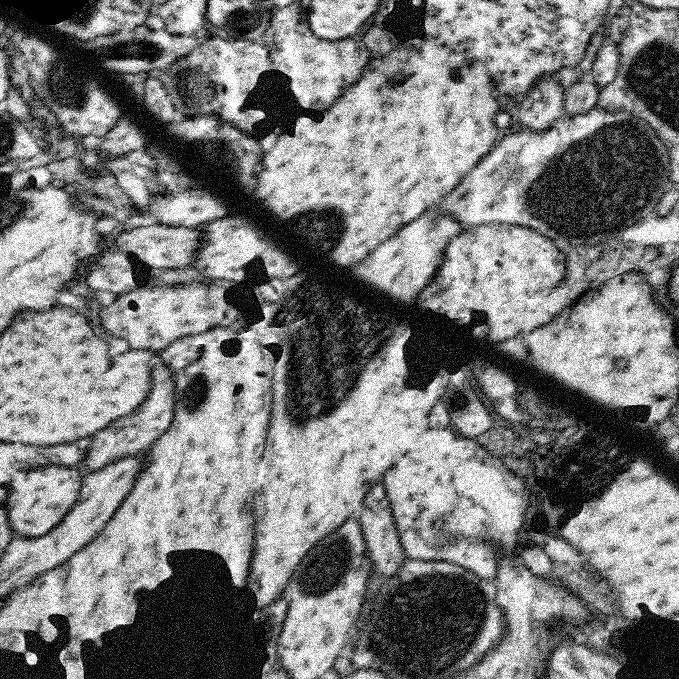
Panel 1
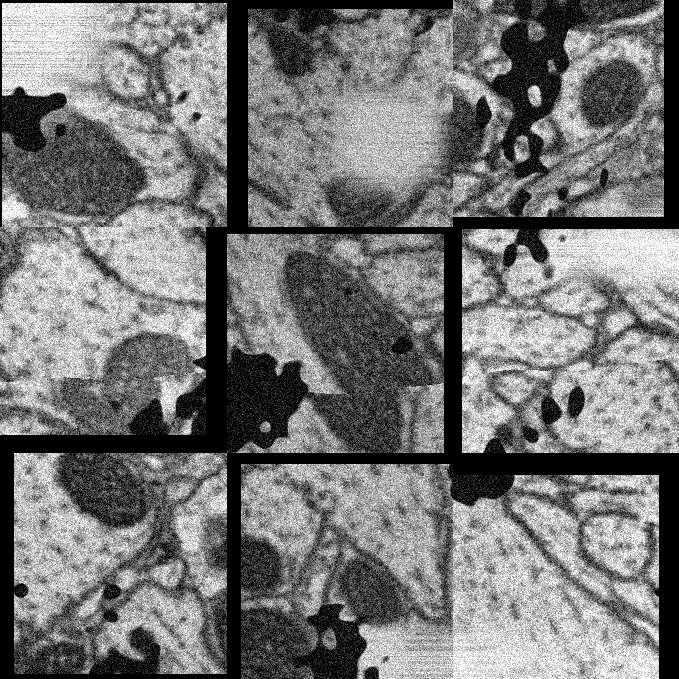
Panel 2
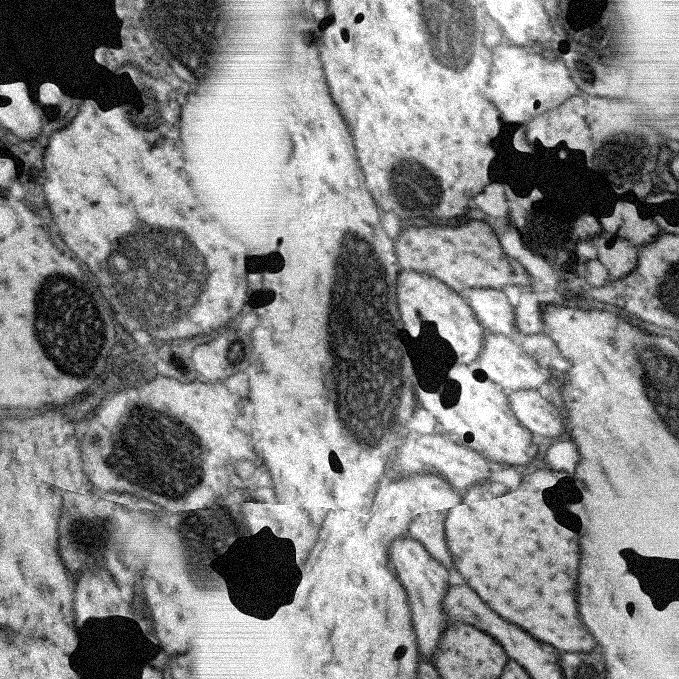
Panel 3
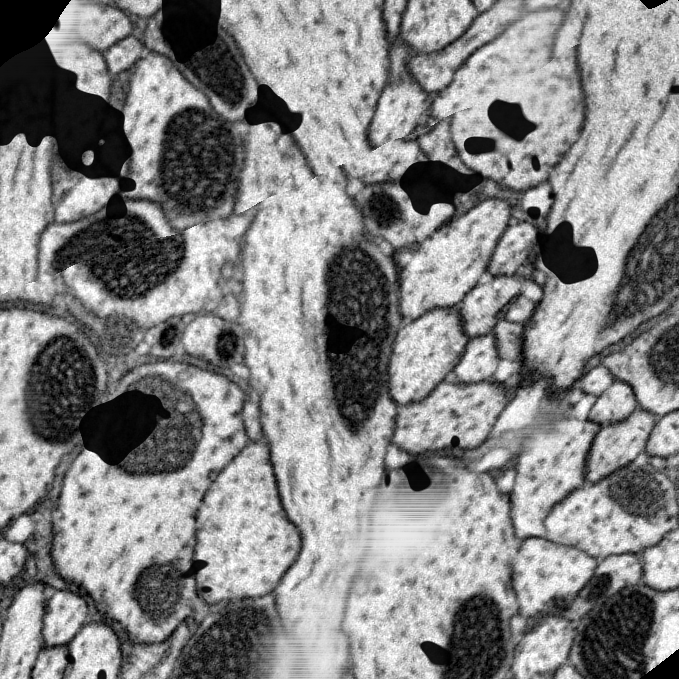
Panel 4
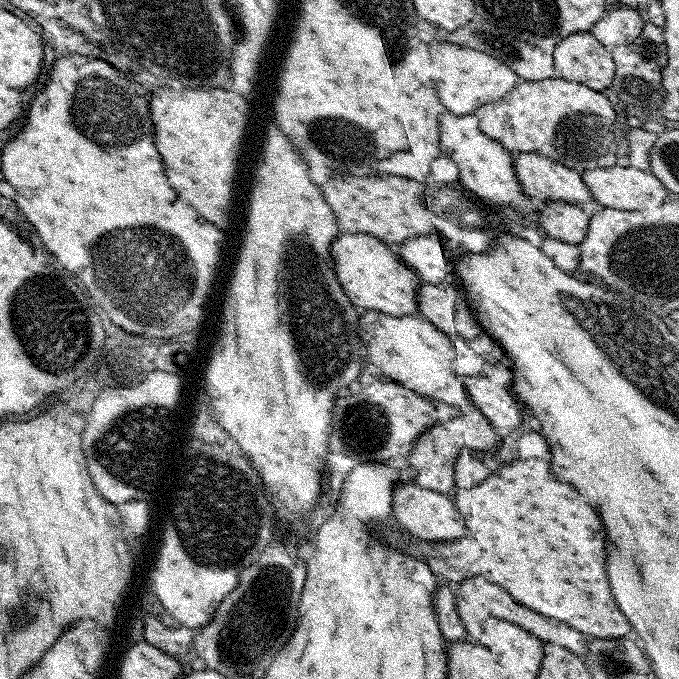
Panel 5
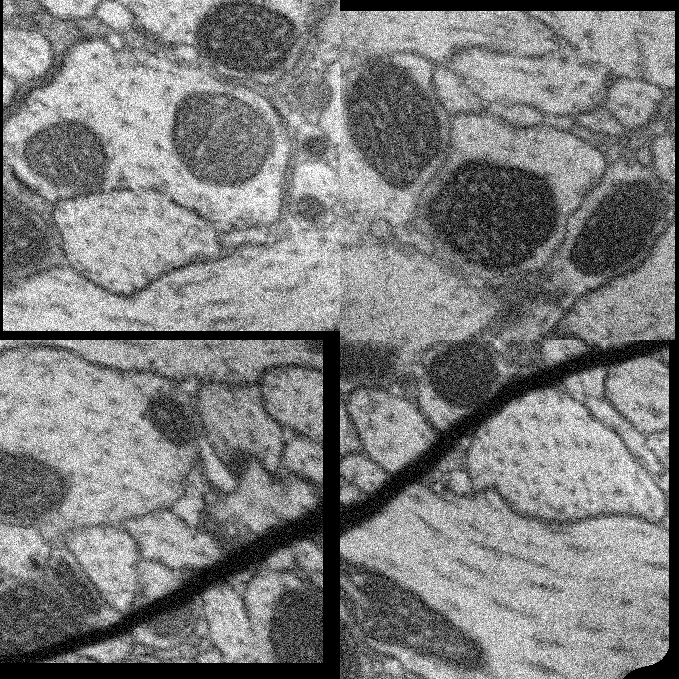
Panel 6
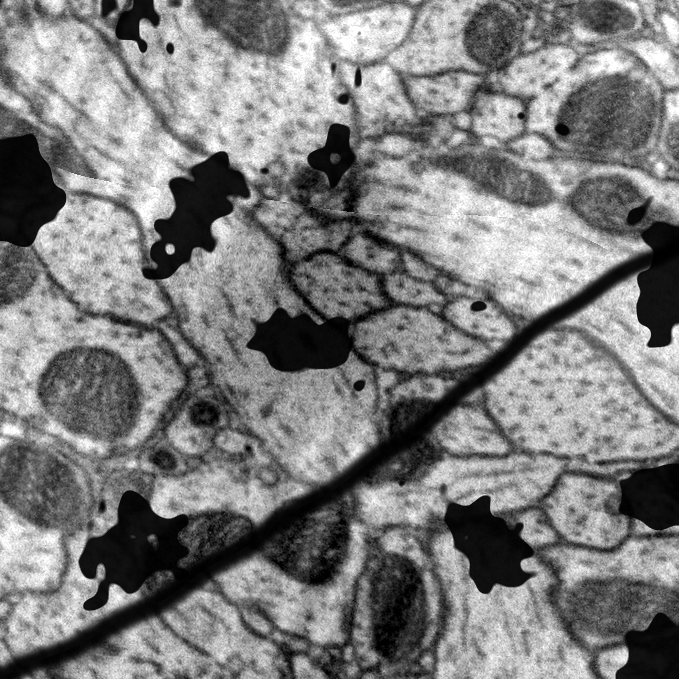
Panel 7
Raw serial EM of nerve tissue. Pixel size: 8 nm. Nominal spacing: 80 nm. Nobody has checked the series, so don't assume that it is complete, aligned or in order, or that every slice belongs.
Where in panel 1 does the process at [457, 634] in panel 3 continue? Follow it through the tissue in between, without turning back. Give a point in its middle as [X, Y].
[37, 500]

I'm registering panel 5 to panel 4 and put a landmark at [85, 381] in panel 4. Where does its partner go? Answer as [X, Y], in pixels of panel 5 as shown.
[86, 336]

